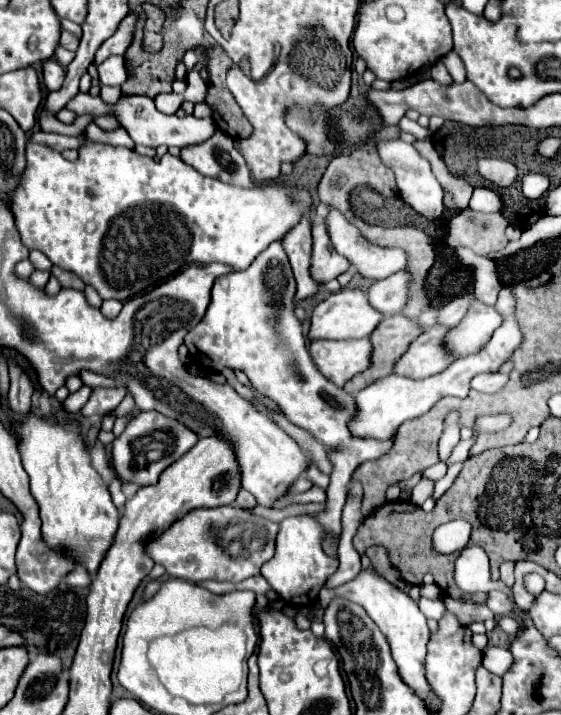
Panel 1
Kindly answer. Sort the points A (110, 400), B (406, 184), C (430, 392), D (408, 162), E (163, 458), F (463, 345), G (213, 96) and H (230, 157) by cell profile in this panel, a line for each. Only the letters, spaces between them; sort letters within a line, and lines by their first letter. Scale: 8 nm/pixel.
A
B D
C
E
F
G
H

